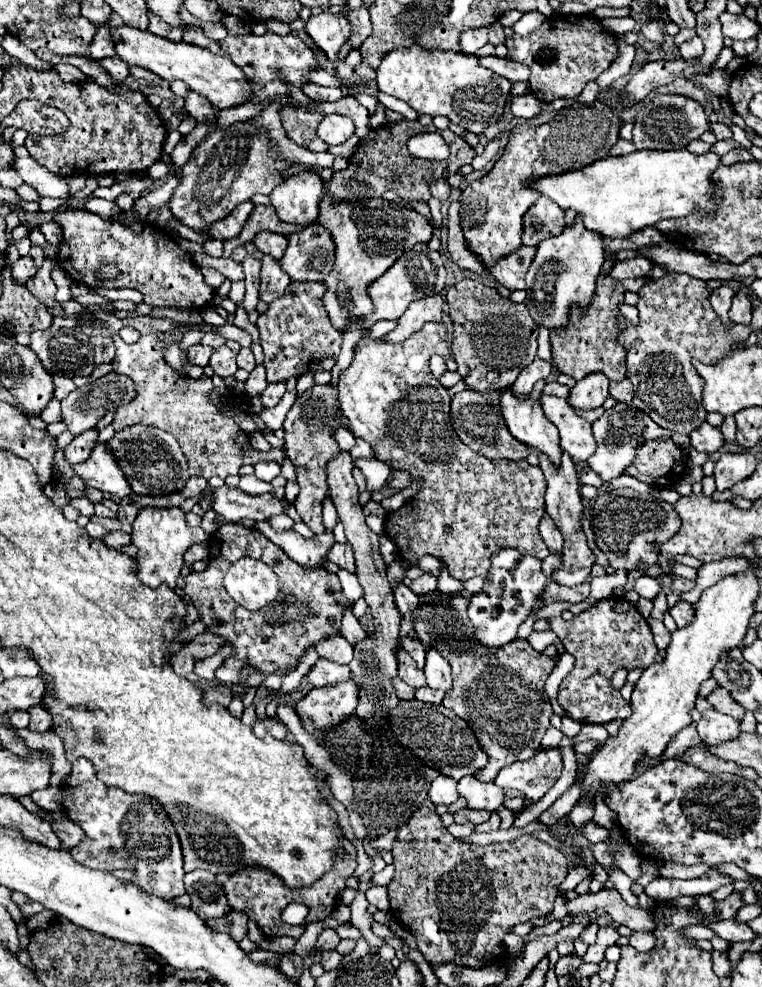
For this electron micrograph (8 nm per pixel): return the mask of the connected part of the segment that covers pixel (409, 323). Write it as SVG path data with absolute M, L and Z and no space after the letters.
M441 294L427 296L423 300L415 300L415 304L409 304L407 312L399 318L397 328L393 332L389 332L385 338L389 342L403 342L403 340L407 340L425 322L441 320L443 318L443 304L445 304L445 298Z

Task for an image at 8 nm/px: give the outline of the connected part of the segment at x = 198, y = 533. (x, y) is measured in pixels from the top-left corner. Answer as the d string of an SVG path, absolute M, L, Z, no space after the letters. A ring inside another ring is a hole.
M143 508L137 514L131 532L131 544L137 546L135 560L139 560L139 578L143 580L143 584L149 586L159 586L165 582L174 590L175 578L183 568L185 550L193 544L207 544L207 542L209 536L201 528L189 526L185 520L185 512L181 508Z

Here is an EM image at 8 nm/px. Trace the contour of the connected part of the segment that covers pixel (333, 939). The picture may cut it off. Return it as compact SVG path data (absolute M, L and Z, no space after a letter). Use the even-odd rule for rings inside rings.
M327 928L327 930L323 930L323 932L321 932L321 936L317 938L315 948L317 948L317 950L335 950L335 948L337 948L337 944L339 944L337 934L335 934L331 928Z

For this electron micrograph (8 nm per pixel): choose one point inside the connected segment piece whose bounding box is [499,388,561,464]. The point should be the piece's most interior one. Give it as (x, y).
(524, 417)

